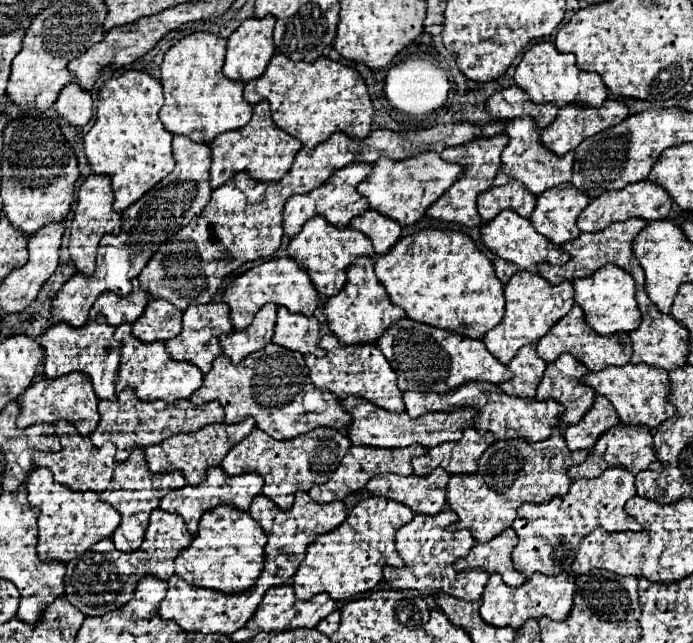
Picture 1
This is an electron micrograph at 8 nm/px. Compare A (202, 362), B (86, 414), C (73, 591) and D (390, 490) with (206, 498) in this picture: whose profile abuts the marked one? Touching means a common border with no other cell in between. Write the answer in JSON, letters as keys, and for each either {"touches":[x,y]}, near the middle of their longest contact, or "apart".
{"A":"apart","B":"apart","C":{"touches":[179,515]},"D":"apart"}

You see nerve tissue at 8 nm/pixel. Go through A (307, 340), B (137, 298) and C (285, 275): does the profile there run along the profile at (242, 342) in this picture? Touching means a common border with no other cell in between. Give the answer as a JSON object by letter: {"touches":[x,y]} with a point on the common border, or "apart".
{"A":{"touches":[275,323]},"B":"apart","C":{"touches":[255,314]}}

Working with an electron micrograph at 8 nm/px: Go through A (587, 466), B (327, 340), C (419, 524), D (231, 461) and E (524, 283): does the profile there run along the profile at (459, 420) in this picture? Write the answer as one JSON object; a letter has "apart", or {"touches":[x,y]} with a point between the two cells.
{"A":"apart","B":{"touches":[372,403]},"C":"apart","D":{"touches":[347,437]},"E":"apart"}

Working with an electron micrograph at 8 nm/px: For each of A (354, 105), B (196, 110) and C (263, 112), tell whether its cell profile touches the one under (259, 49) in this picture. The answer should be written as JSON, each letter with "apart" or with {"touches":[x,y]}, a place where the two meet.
{"A":{"touches":[263,72]},"B":{"touches":[223,64]},"C":"apart"}

